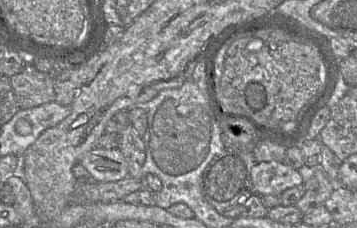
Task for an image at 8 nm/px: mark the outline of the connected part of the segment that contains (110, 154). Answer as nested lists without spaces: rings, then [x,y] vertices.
[[[94,148],[79,163],[96,182],[115,182],[128,176],[127,163],[118,148]]]

